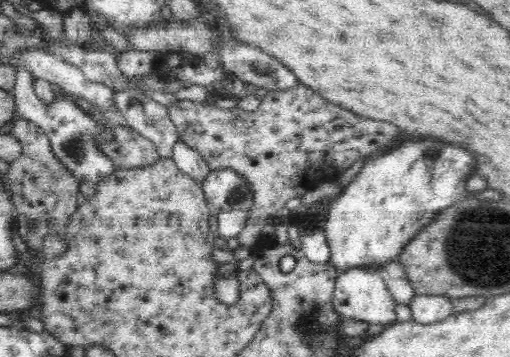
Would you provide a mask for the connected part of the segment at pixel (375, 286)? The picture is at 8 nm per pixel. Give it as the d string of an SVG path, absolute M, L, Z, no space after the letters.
M353 267L338 273L332 301L333 307L335 307L339 316L343 318L385 326L397 322L397 315L395 315L397 303L393 299L393 295L388 291L383 277L375 269Z

